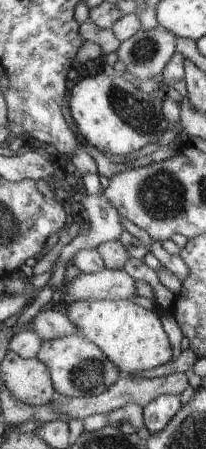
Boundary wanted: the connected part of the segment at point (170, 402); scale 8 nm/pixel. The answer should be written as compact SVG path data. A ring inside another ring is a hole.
M160 395L143 407L144 425L151 433L162 431L182 407L179 395Z

